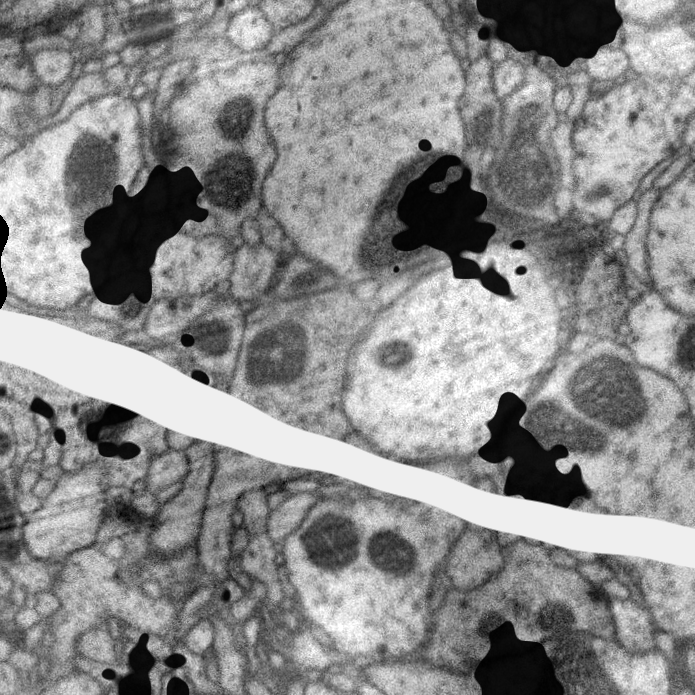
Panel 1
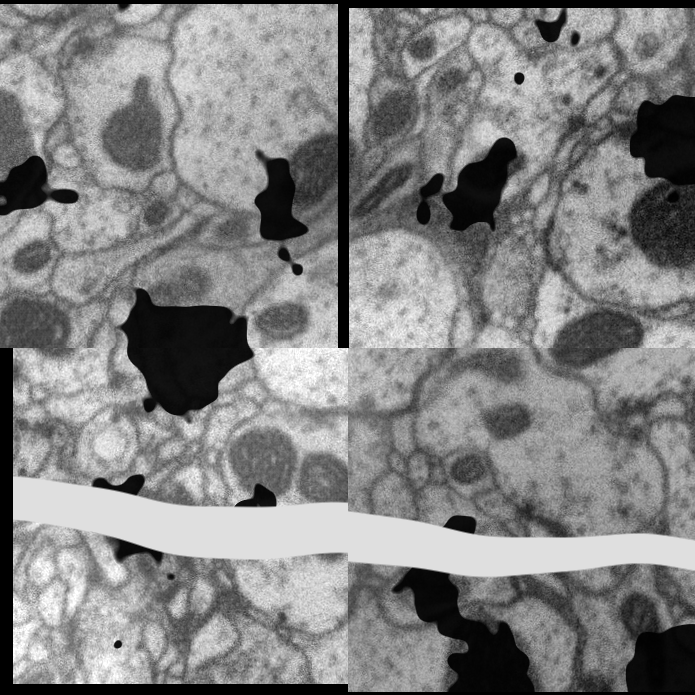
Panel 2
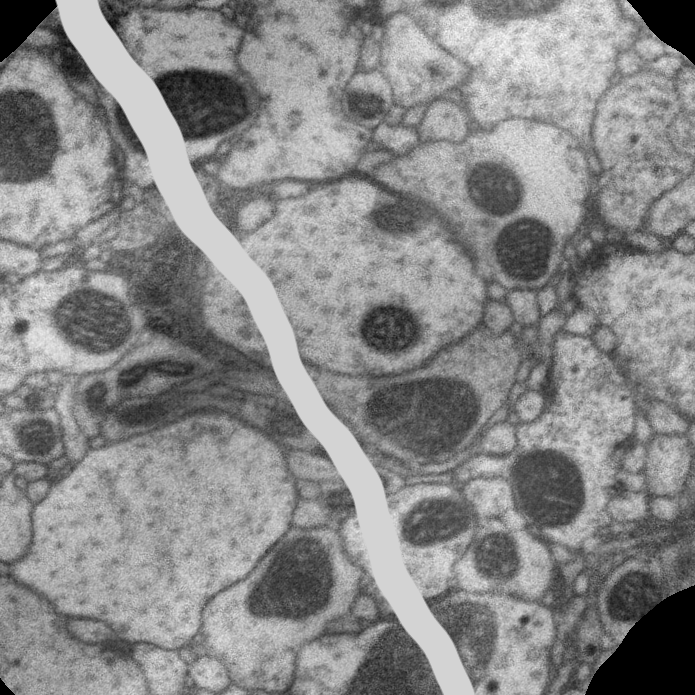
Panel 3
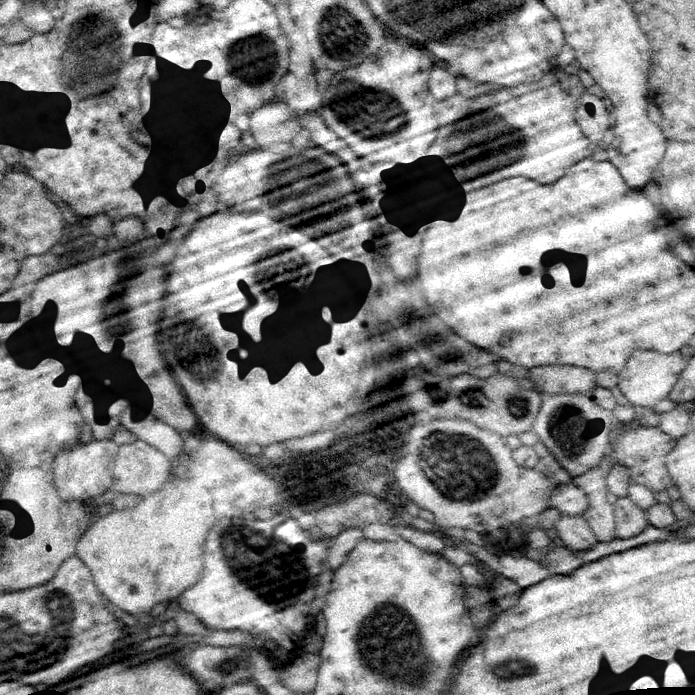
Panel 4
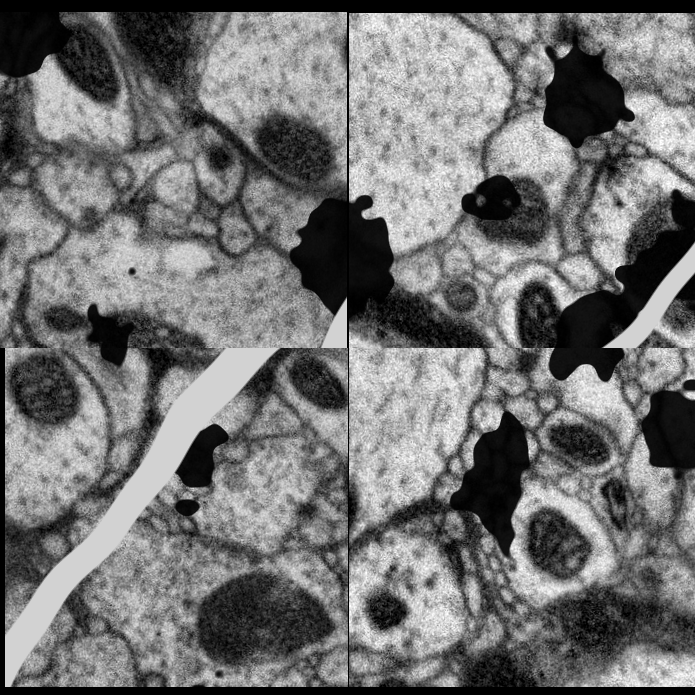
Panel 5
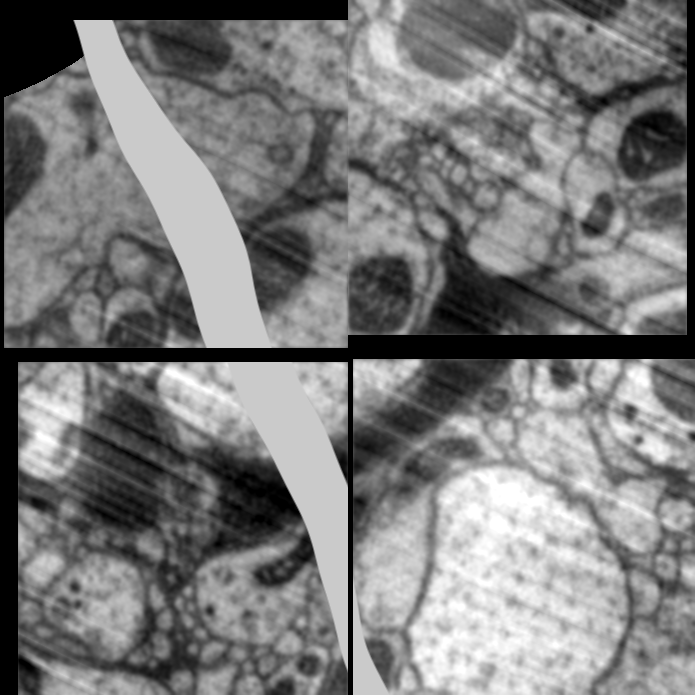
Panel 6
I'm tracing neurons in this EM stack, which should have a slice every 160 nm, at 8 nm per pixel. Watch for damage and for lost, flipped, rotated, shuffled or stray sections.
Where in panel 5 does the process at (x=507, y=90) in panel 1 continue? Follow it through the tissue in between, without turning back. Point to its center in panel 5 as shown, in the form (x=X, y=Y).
(x=587, y=448)

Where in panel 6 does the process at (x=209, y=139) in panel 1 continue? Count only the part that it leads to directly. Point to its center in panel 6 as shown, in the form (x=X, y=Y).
(x=556, y=448)

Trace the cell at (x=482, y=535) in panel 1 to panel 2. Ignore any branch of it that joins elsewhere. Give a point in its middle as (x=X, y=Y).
(x=394, y=502)

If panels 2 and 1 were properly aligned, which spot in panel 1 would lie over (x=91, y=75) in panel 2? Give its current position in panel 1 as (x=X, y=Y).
(x=191, y=109)

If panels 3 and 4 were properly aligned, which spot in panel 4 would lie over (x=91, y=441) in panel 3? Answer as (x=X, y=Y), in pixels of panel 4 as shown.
(x=534, y=373)

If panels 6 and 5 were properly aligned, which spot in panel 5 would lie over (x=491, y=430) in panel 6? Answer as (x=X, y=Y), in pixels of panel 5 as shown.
(x=434, y=263)

